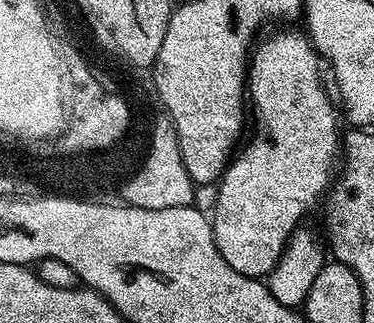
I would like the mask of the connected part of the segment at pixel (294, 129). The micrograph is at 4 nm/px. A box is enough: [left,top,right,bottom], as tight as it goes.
[210,30,342,279]

